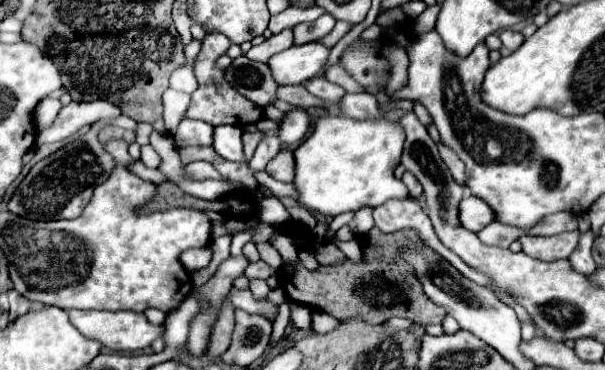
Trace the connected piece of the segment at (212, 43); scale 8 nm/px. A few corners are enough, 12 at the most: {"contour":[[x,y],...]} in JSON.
{"contour":[[207,33],[193,63],[189,119],[245,127],[265,109],[229,87],[217,59],[233,43]]}

